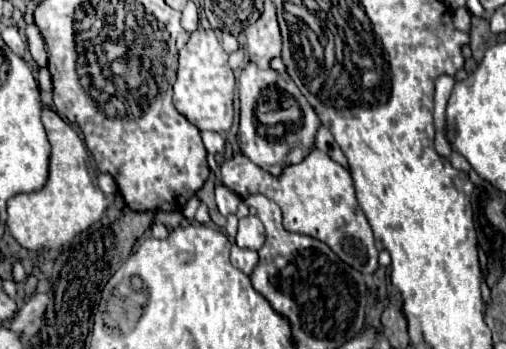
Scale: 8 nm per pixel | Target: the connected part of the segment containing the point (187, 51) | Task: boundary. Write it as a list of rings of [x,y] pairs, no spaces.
[[[195,30],[179,52],[177,82],[173,86],[175,108],[199,130],[211,130],[223,134],[233,122],[233,96],[235,96],[235,76],[227,64],[227,54],[221,48],[213,30]]]

